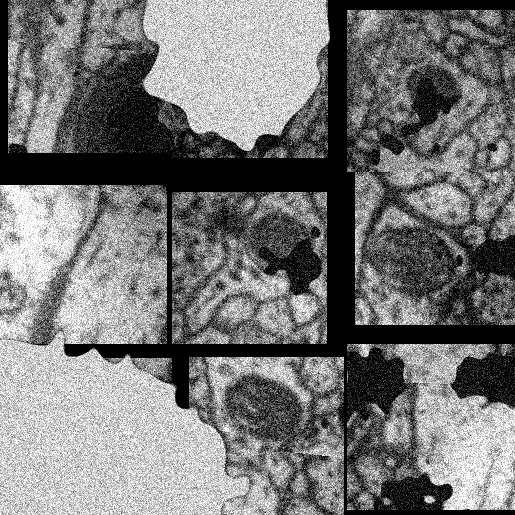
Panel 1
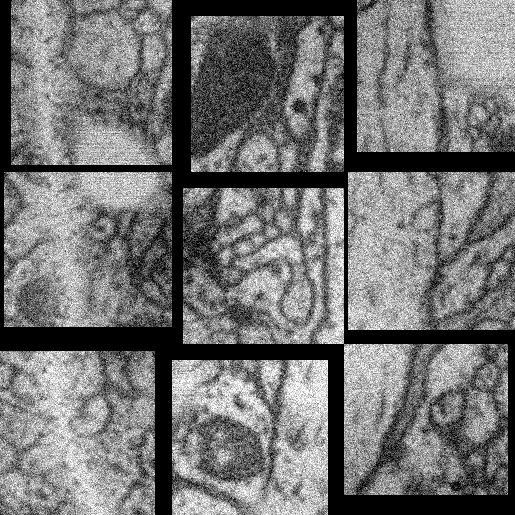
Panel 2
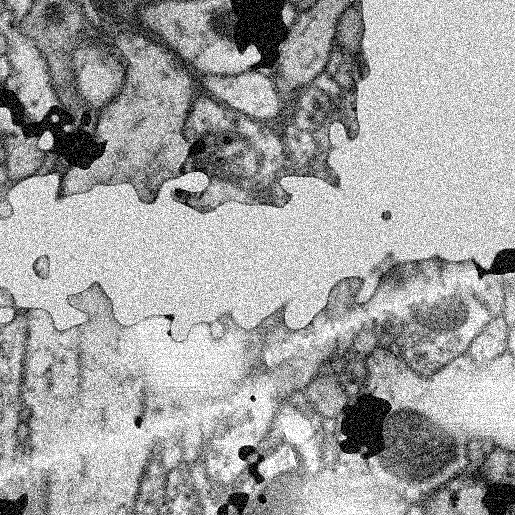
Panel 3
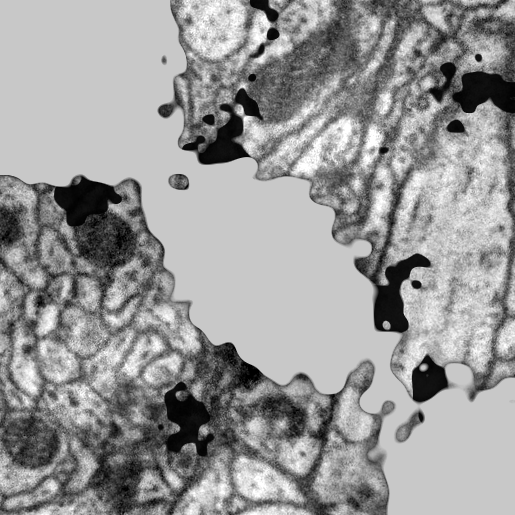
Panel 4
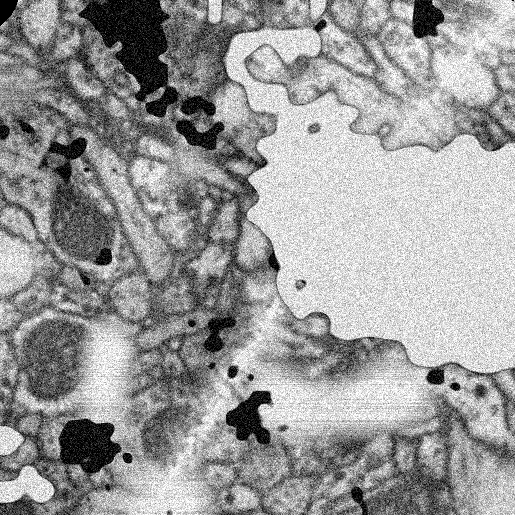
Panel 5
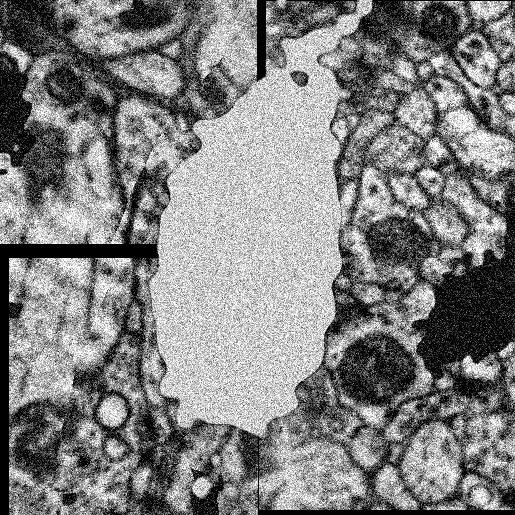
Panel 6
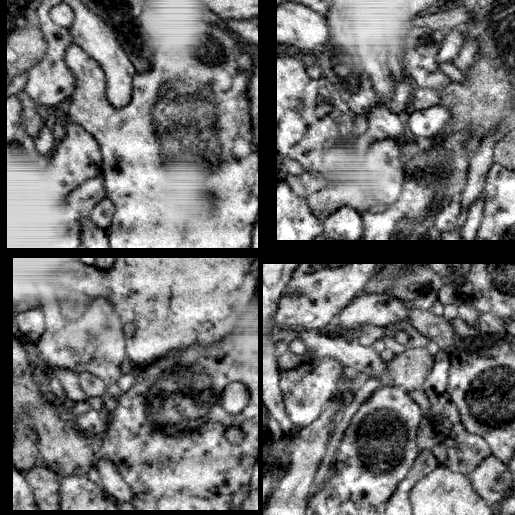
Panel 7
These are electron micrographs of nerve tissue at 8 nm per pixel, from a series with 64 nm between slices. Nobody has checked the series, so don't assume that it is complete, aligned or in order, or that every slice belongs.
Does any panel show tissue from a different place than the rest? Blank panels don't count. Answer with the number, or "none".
none

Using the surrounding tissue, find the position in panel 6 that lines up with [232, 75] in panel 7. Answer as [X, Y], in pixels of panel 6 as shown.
[91, 112]

